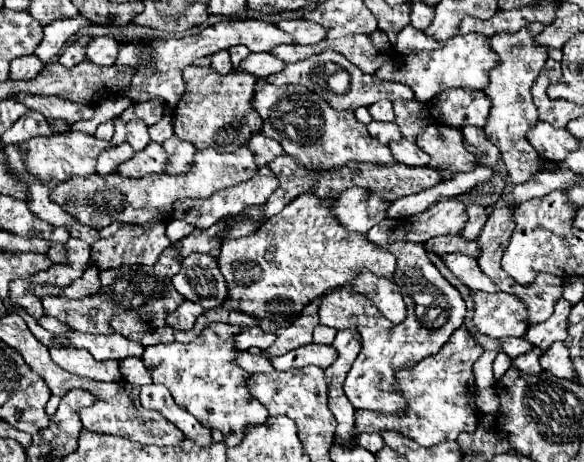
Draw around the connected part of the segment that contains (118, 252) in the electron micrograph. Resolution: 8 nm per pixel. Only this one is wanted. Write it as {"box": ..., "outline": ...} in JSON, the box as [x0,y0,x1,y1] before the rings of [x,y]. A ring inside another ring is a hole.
{"box":[92,222,170,270],"outline":[[[114,222],[112,226],[100,232],[100,238],[92,244],[92,260],[100,270],[118,268],[124,264],[136,266],[154,266],[160,254],[170,246],[166,236],[166,222],[146,222],[144,226],[130,226],[122,222]]]}

